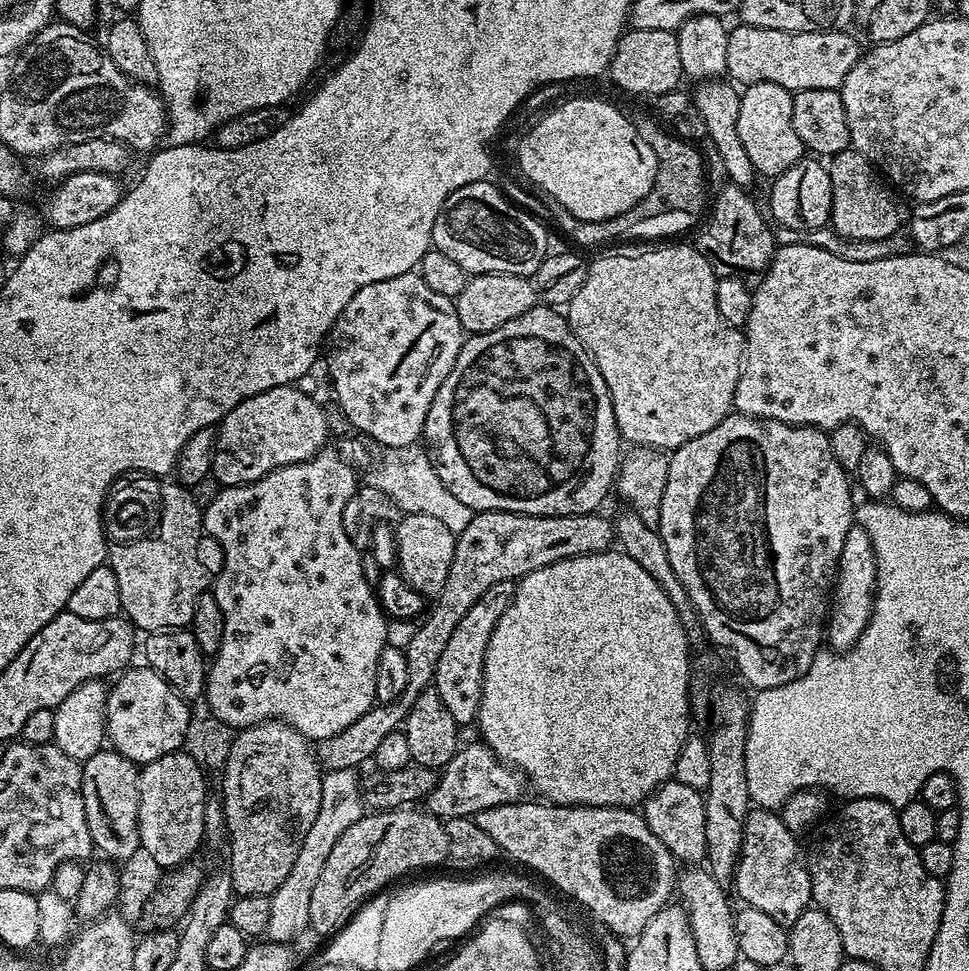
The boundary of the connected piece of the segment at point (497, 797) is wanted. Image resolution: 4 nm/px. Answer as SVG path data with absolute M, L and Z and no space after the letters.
M467 744L457 751L456 757L443 769L444 776L442 772L434 790L422 801L423 807L430 815L438 816L443 821L463 816L475 818L482 810L490 810L499 804L514 804L526 796L524 773L499 760L487 744Z

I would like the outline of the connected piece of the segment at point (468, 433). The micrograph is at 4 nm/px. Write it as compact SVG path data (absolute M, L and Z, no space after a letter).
M537 306L498 330L469 335L426 414L423 443L442 486L477 512L569 516L596 512L613 491L620 470L622 437L606 382L555 307Z

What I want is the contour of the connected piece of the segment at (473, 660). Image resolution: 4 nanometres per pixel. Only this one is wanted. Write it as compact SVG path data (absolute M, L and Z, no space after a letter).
M503 580L498 586L490 586L486 594L462 617L462 622L454 626L454 634L450 634L450 643L445 647L442 658L438 658L438 666L434 670L432 684L450 710L450 718L454 718L457 726L465 726L477 719L482 702L482 682L484 681L484 663L486 662L486 648L490 646L490 636L498 626L498 620L512 604L516 593L517 581Z

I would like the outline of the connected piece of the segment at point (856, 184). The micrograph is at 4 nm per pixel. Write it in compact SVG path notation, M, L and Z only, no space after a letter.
M849 146L832 156L826 167L831 182L830 226L841 238L885 240L903 231L910 220L909 203L881 178L865 155Z

